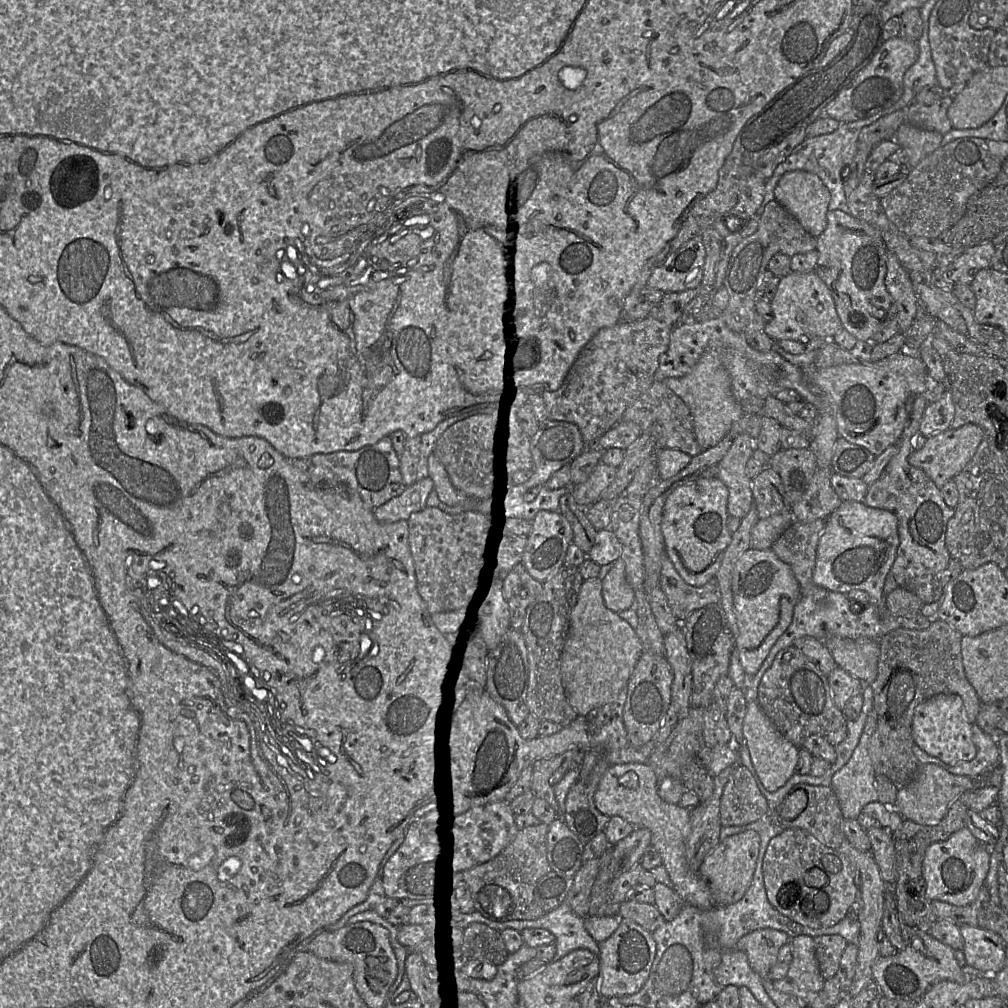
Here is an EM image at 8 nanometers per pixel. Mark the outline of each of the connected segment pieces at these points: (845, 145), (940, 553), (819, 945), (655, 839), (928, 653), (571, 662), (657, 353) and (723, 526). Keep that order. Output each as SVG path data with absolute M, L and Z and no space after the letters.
M901 99L893 105L886 107L885 109L879 111L876 114L873 114L868 118L853 122L841 123L840 126L832 133L806 138L793 150L793 152L784 162L780 163L776 167L772 176L766 181L765 194L762 204L758 208L758 214L761 215L767 203L775 199L774 189L782 175L794 170L807 171L817 175L821 179L821 181L828 188L831 194L828 211L842 210L846 213L849 213L842 171L845 167L850 166L853 161L853 158L858 149L858 139L860 136L860 132L865 126L868 126L881 117L891 114L899 109L905 109L905 107L903 107L903 102Z
M930 381L930 386L924 393L911 395L908 398L905 406L906 423L898 442L898 453L887 464L878 480L868 486L863 500L863 503L869 507L888 510L896 515L900 542L890 573L893 575L898 587L913 592L924 604L938 602L943 596L944 587L941 585L941 573L948 566L951 559L946 548L946 530L948 521L954 515L954 509L946 505L940 489L926 473L922 469L910 465L908 458L913 452L912 438L919 433L920 422L926 407L938 401L945 391L946 388L942 382Z
M822 935L813 937L815 955L822 977L826 980L837 973L847 941L840 935Z
M624 763L610 766L602 776L594 794L596 808L604 815L619 816L636 828L646 828L651 832L651 847L662 859L671 887L683 903L700 910L716 907L707 882L689 868L685 857L686 840L690 834L690 812L678 804L664 802L658 795L659 781L647 763Z
M931 620L925 630L897 627L879 639L877 676L871 683L873 709L891 727L911 727L917 705L941 693L958 694L968 721L976 723L982 702L965 675L961 653L963 635L942 620Z
M602 580L583 581L575 607L570 616L570 628L561 655L561 680L566 699L578 716L585 717L593 710L614 702L628 680L638 660L644 653L642 644L630 624L609 610L602 596Z
M648 316L640 321L620 321L614 326L599 330L582 349L561 387L556 391L545 391L541 394L548 418L575 424L580 429L585 448L594 446L601 436L621 421L626 409L655 382L654 374L659 365L659 357L668 349L673 327Z
M699 477L676 488L666 499L661 520L661 532L664 539L666 555L671 560L677 573L684 582L693 587L701 587L716 575L724 554L731 541L731 533L727 528L728 489L717 477Z

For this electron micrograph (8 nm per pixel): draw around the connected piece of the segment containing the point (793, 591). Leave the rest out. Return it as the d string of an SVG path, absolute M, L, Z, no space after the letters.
M771 548L747 549L735 563L732 574L733 606L738 635L734 649L747 677L753 676L776 640L790 625L801 588L790 567Z

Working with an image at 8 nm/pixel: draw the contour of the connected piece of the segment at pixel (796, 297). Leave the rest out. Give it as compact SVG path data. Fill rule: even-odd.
M790 272L781 277L777 292L770 301L773 318L765 325L766 334L775 342L800 340L802 336L830 340L843 328L831 291L813 272Z

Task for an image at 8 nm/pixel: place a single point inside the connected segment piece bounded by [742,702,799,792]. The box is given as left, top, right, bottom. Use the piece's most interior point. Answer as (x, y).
(774, 758)

